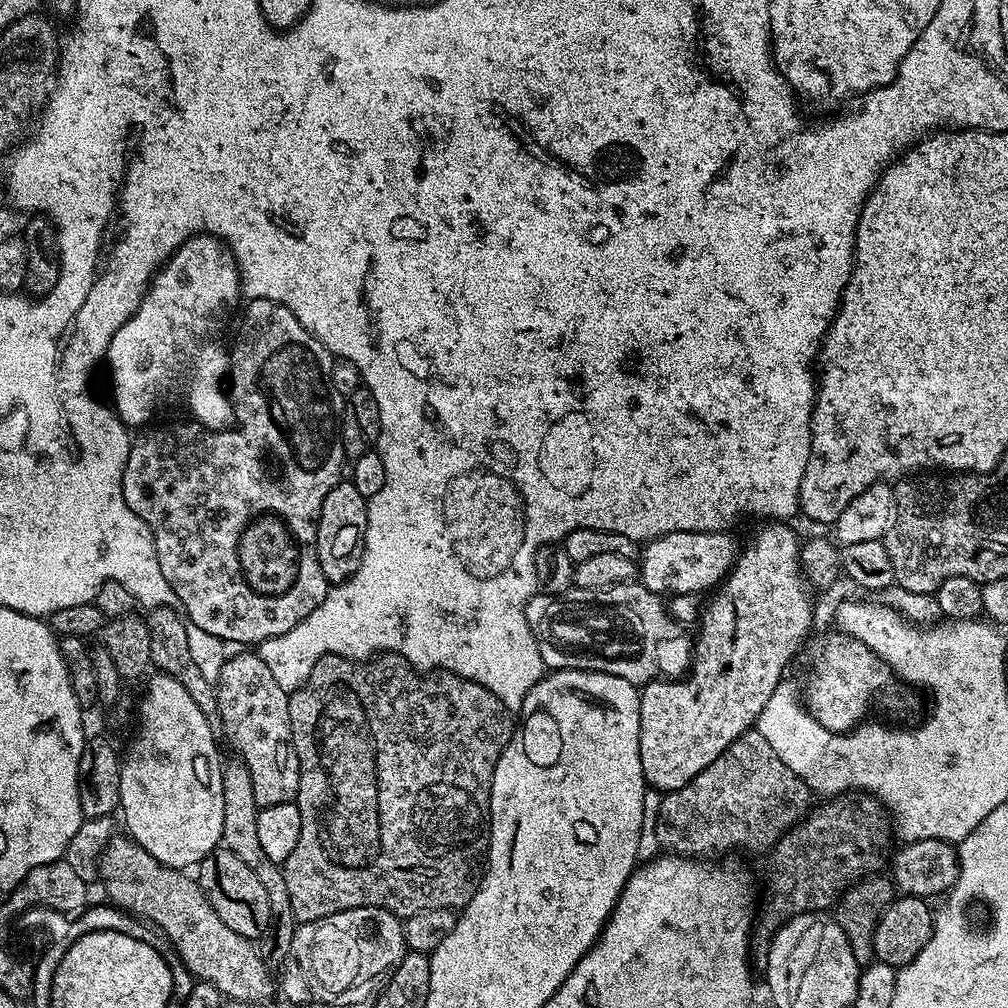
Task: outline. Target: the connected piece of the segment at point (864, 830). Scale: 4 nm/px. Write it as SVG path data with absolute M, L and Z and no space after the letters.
M854 792L829 799L821 808L813 807L800 823L784 833L784 837L771 853L772 877L768 880L768 897L764 900L764 909L761 912L759 909L758 919L752 930L750 956L755 967L767 969L768 951L776 932L783 924L804 912L831 909L851 884L857 884L865 876L883 873L893 851L892 840L894 841L894 832L884 805L866 792Z

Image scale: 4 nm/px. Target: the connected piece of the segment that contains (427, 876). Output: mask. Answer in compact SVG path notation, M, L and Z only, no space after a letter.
M385 652L371 660L348 660L344 656L324 656L310 670L310 678L288 698L290 726L294 750L300 763L298 794L294 803L302 814L302 834L298 846L282 866L286 890L290 894L292 914L301 924L326 918L351 908L386 908L401 918L413 916L427 908L462 910L474 898L486 867L490 831L490 790L494 766L514 731L514 716L501 700L476 680L467 680L452 672L421 674L393 652Z

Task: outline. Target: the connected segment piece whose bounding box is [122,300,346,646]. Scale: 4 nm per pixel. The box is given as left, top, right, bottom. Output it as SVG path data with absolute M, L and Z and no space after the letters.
M248 300L246 306L248 309L245 310L244 317L240 320L240 333L236 336L236 345L231 345L230 348L230 362L238 362L242 366L244 364L242 358L250 358L250 360L246 360L246 364L262 364L262 374L270 378L268 382L266 382L266 378L262 380L262 390L270 392L268 398L276 404L280 398L280 416L268 416L268 410L258 410L264 414L258 414L260 424L254 428L254 432L252 432L254 436L250 436L246 440L238 440L238 442L234 440L234 444L230 444L230 452L228 452L228 444L224 444L222 446L224 452L214 450L214 454L204 450L204 442L200 442L196 446L194 442L184 442L184 436L174 438L174 434L167 432L163 426L149 427L137 435L141 435L140 437L135 437L132 440L132 449L128 455L126 470L122 478L122 494L126 498L126 506L130 506L130 510L134 510L134 514L138 514L138 518L142 518L142 522L146 522L150 534L153 535L163 577L170 582L171 589L177 594L179 607L182 609L187 623L204 630L207 634L218 637L229 645L259 646L263 640L269 640L278 634L286 634L290 630L294 630L294 626L298 626L298 622L302 622L302 618L306 618L306 614L314 611L326 598L330 585L328 579L322 574L322 566L318 562L316 523L320 517L322 502L326 498L326 494L330 494L330 490L342 479L340 471L343 468L345 471L346 457L340 437L338 408L337 405L336 408L332 405L332 400L334 401L332 383L330 382L330 370L334 359L332 353L328 351L328 347L323 342L310 334L310 330L306 330L306 326L302 326L302 322L298 322L298 318L294 318L294 314L290 314L290 310L286 310L286 306L269 300Z

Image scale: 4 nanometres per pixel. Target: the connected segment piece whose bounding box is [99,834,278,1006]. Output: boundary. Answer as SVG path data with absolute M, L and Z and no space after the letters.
M124 834L113 836L100 855L99 879L104 880L107 899L115 907L131 912L160 929L197 981L212 983L221 997L229 1001L248 1001L253 1006L260 1006L272 999L278 988L257 945L230 930L230 926L218 918L214 906L210 906L199 883L187 875L187 871L163 865Z

